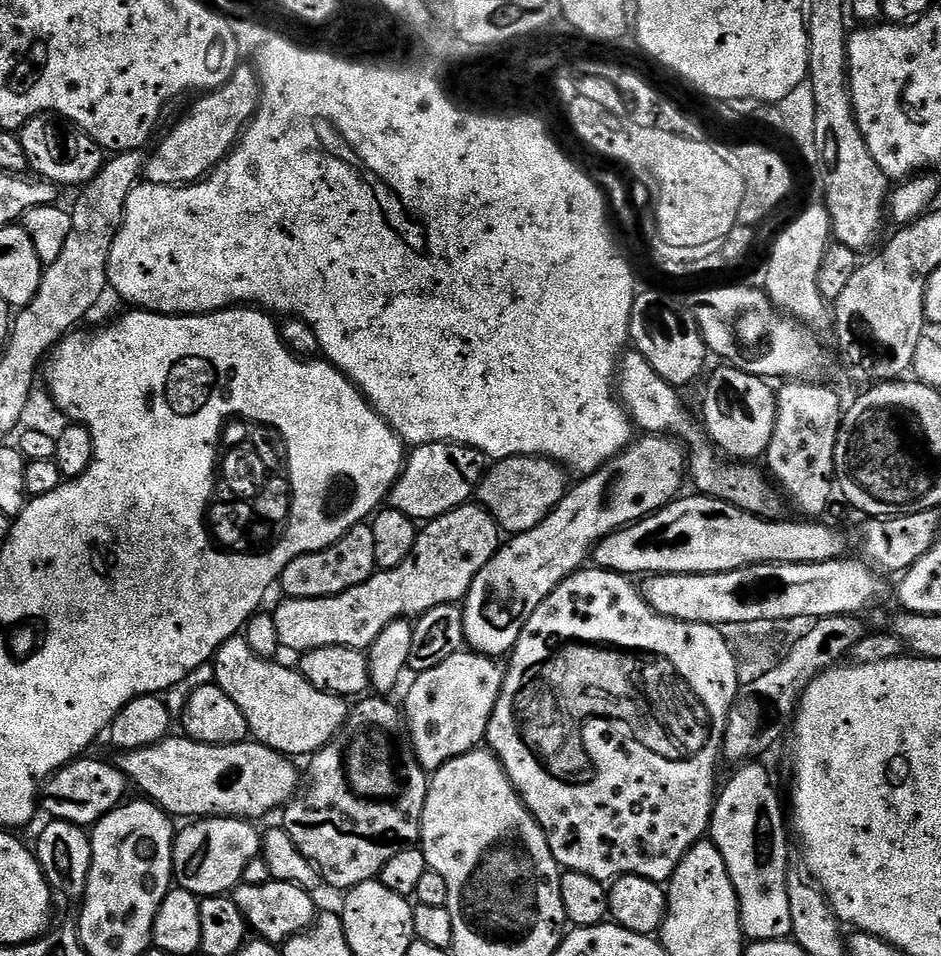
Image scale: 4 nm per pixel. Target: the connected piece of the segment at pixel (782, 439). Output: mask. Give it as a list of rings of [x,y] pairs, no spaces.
[[[788,382],[779,389],[776,397],[776,425],[772,441],[766,453],[767,471],[778,485],[781,493],[801,512],[804,518],[820,518],[834,496],[834,450],[838,442],[838,430],[842,419],[840,396],[832,388],[823,388],[820,382]]]

